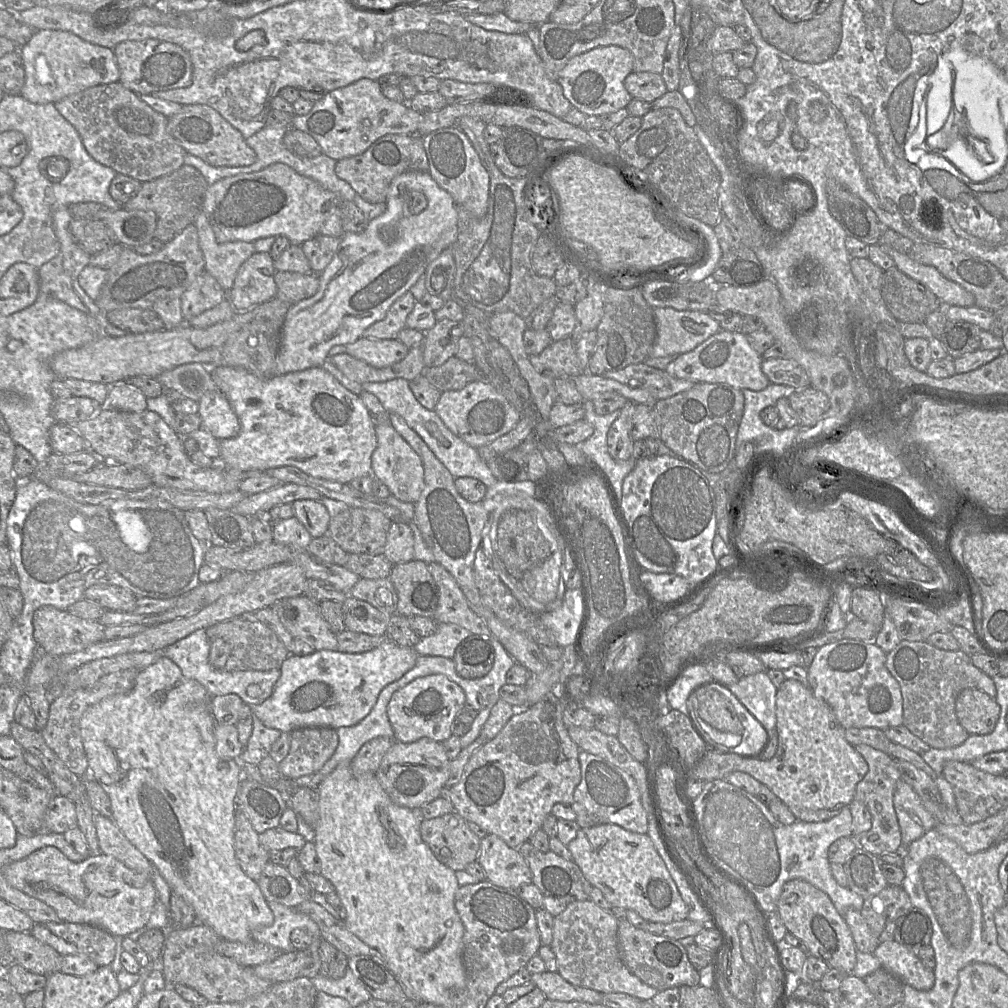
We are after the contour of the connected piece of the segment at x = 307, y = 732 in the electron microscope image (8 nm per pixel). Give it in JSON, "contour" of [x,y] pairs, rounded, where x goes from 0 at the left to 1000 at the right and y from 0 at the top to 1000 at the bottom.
{"contour":[[[326,721],[296,722],[287,728],[288,743],[276,763],[279,771],[290,774],[316,765],[336,737],[333,723]]]}

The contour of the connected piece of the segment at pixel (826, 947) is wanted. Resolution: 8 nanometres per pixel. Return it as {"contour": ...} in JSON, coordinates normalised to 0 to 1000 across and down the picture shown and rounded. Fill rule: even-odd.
{"contour":[[[795,872],[781,874],[771,894],[770,906],[782,925],[802,940],[802,947],[816,952],[822,960],[844,966],[849,956],[849,939],[843,922],[819,886]]]}

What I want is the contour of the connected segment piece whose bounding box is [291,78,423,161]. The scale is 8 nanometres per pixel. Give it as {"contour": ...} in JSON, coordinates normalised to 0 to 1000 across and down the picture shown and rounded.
{"contour":[[[359,77],[342,86],[335,87],[335,88],[329,89],[327,91],[323,91],[317,99],[312,101],[310,108],[305,113],[303,113],[303,114],[293,114],[292,113],[290,115],[290,119],[289,119],[289,126],[292,128],[295,128],[295,129],[298,129],[300,131],[303,131],[303,132],[307,133],[308,135],[310,135],[313,138],[313,140],[316,143],[316,145],[318,146],[320,153],[335,160],[335,159],[338,159],[341,157],[345,157],[345,156],[349,156],[349,155],[353,155],[353,154],[361,152],[369,144],[369,142],[371,142],[374,138],[376,138],[382,134],[385,134],[385,133],[412,134],[412,133],[414,133],[414,128],[415,128],[416,122],[419,119],[419,114],[420,113],[410,109],[406,105],[405,101],[403,101],[403,100],[400,102],[395,102],[393,100],[383,97],[380,94],[379,87],[376,84],[375,80],[368,79],[365,77]]]}

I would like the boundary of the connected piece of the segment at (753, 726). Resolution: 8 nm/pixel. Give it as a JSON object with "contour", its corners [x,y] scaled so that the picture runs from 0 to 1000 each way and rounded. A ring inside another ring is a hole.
{"contour":[[[707,679],[699,684],[708,684],[718,689],[727,699],[737,719],[736,734],[730,741],[723,742],[723,747],[734,750],[753,750],[760,743],[760,737],[762,737],[761,725],[755,717],[720,681]]]}

